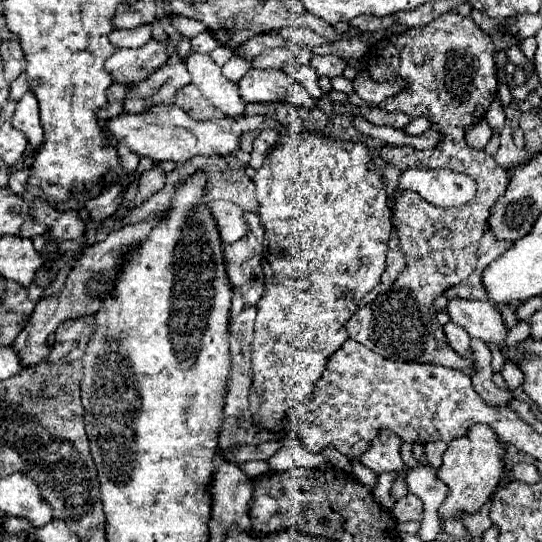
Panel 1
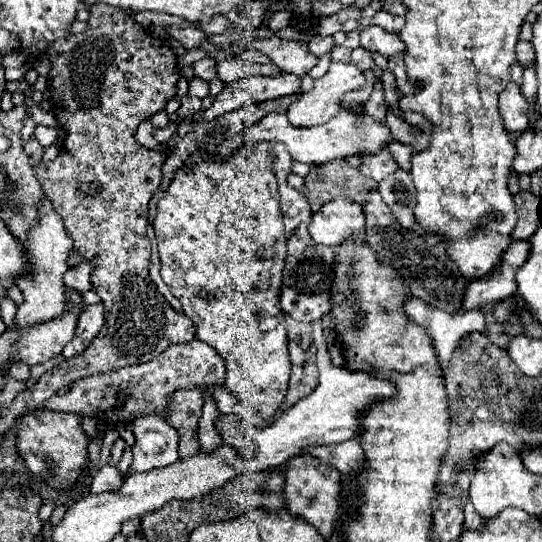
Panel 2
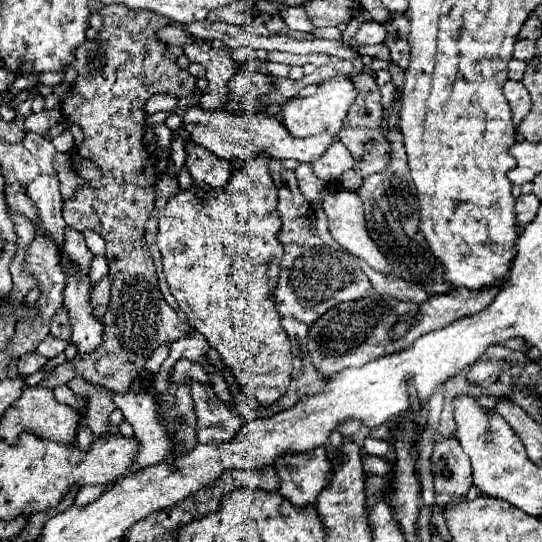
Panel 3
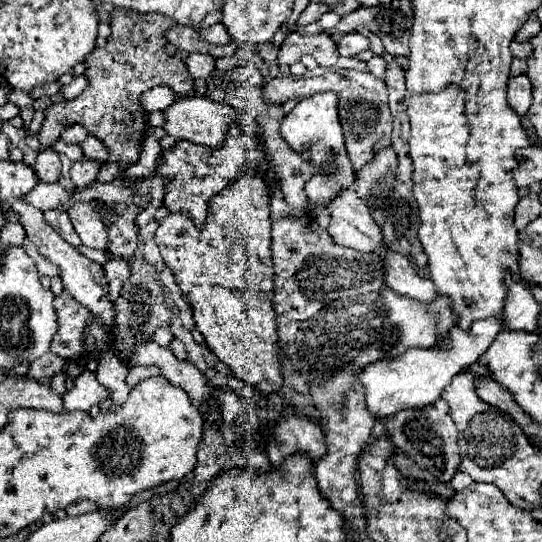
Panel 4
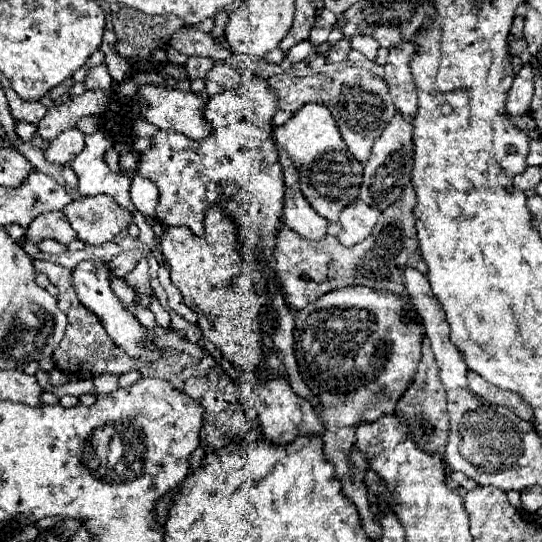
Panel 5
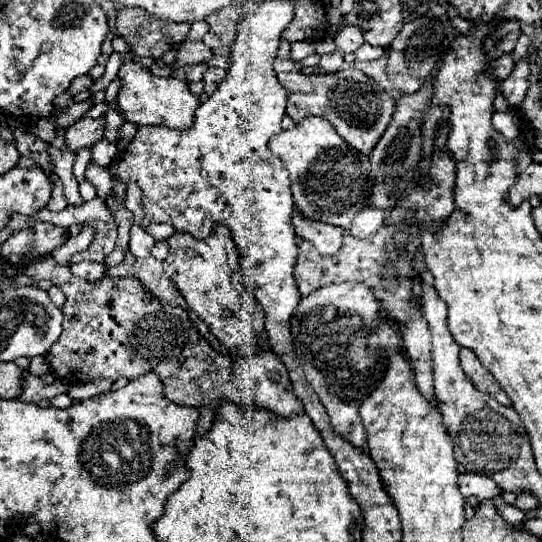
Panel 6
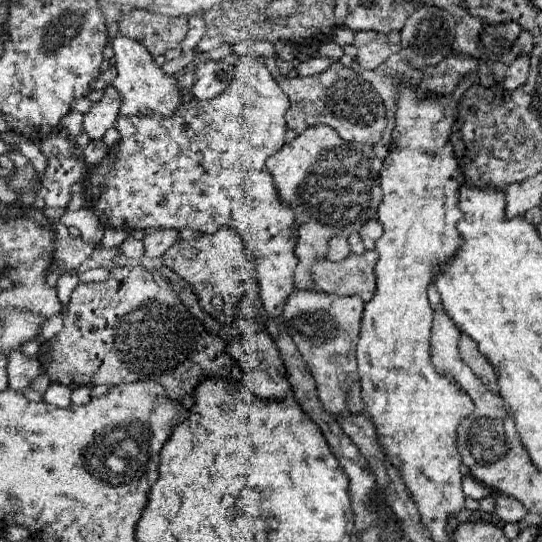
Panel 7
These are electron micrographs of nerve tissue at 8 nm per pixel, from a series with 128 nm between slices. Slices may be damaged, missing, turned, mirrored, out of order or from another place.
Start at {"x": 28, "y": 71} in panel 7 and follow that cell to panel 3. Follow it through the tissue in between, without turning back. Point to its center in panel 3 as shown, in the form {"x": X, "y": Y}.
{"x": 44, "y": 16}

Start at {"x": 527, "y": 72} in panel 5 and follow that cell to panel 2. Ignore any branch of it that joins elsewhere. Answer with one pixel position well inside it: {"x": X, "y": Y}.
{"x": 514, "y": 109}

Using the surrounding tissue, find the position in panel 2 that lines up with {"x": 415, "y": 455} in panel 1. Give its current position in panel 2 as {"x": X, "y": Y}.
{"x": 126, "y": 455}

